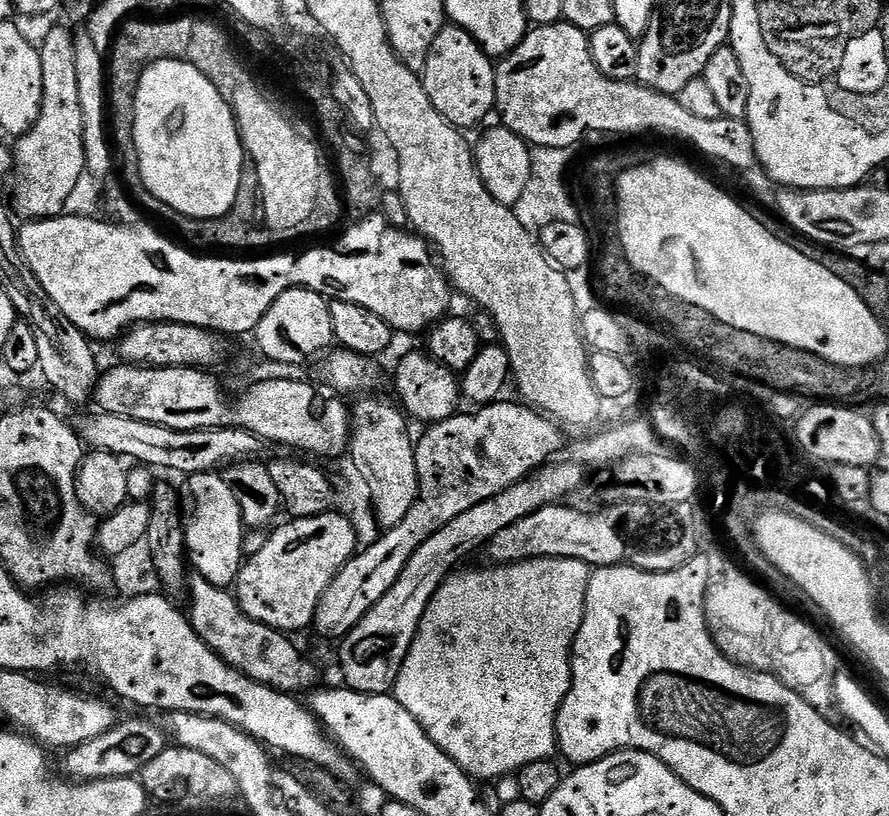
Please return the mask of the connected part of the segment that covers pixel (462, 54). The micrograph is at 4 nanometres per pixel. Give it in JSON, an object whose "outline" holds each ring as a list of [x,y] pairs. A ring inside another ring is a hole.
{"outline":[[[445,26],[434,39],[430,46],[428,57],[426,58],[424,70],[422,73],[424,89],[438,114],[446,122],[450,122],[455,128],[469,130],[475,124],[480,124],[488,115],[493,115],[496,106],[496,69],[494,67],[493,57],[480,49],[474,37],[472,37],[465,28],[455,26]]]}

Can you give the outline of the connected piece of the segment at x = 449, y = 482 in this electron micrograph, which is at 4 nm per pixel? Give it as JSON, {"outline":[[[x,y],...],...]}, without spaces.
{"outline":[[[493,401],[474,410],[476,412],[472,414],[456,413],[442,422],[423,429],[424,437],[421,440],[419,437],[414,444],[420,483],[414,506],[410,506],[410,512],[406,514],[406,518],[402,518],[402,522],[398,522],[398,526],[389,528],[383,533],[384,537],[381,540],[374,541],[369,548],[361,547],[355,556],[351,556],[346,566],[342,566],[340,573],[330,582],[312,618],[312,628],[322,639],[343,641],[348,632],[354,630],[354,626],[358,626],[363,616],[383,598],[386,590],[390,590],[390,586],[398,582],[406,562],[414,554],[414,550],[418,550],[418,546],[422,546],[422,542],[430,538],[430,534],[442,530],[446,522],[453,521],[458,515],[470,510],[471,506],[497,496],[501,490],[509,488],[537,468],[543,467],[554,453],[558,453],[566,445],[563,429],[551,417],[545,416],[529,405],[506,401]]]}

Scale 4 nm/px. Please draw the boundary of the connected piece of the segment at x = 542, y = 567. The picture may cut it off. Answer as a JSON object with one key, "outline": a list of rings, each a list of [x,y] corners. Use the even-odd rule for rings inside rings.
{"outline":[[[547,556],[541,560],[522,560],[519,564],[487,567],[476,568],[473,572],[457,570],[436,591],[426,614],[420,620],[418,630],[414,634],[414,642],[406,654],[406,662],[402,662],[402,670],[398,674],[394,689],[396,701],[402,706],[406,706],[406,710],[410,710],[410,714],[414,714],[414,718],[418,718],[422,730],[426,730],[428,737],[450,759],[458,762],[458,766],[462,766],[466,775],[480,782],[496,780],[499,776],[509,775],[508,777],[511,777],[519,772],[522,766],[526,766],[530,762],[547,760],[557,751],[556,719],[558,710],[572,685],[572,642],[582,626],[590,575],[589,565],[583,564],[581,560],[555,560],[553,556]]]}

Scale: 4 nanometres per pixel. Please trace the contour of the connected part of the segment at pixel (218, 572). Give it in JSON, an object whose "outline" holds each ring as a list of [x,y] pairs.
{"outline":[[[215,471],[198,472],[183,482],[182,507],[186,513],[184,545],[188,548],[187,559],[195,575],[206,578],[206,582],[216,588],[231,589],[246,559],[246,529],[238,502],[234,502],[234,494],[230,494],[230,486],[226,486],[223,475]]]}

